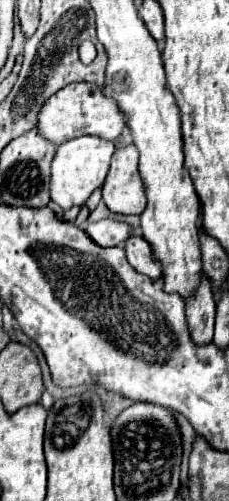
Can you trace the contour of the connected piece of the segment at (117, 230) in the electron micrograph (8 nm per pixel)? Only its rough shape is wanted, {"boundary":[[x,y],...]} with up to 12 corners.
{"boundary":[[115,219],[85,225],[97,245],[115,247],[131,235],[131,225]]}

